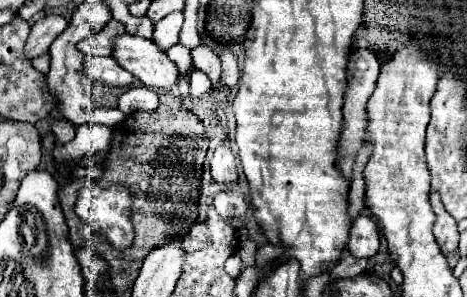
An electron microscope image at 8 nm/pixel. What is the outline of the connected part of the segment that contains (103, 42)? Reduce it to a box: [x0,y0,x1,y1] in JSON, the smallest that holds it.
[77,19,123,57]

